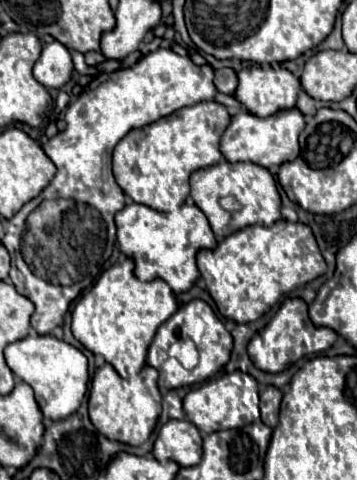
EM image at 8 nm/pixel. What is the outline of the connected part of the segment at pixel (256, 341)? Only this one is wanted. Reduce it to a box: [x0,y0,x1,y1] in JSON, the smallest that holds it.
[247,298,337,374]

